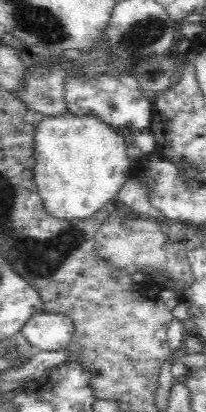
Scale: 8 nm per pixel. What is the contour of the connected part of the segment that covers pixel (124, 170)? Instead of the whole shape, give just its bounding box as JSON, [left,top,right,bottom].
[34,111,132,219]

